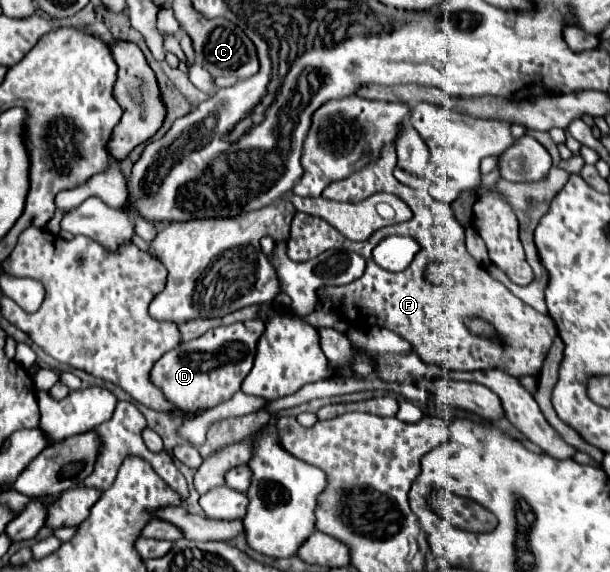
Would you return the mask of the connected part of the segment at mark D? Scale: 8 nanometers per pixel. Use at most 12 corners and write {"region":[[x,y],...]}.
{"region":[[265,320],[207,330],[153,364],[181,410],[239,392]]}

